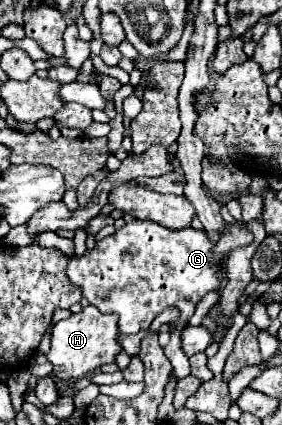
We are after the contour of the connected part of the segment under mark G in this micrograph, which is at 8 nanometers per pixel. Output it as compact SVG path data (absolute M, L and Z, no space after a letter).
M135 219L133 223L123 225L121 229L117 229L113 235L101 239L95 243L93 249L87 249L81 257L73 255L69 259L69 267L67 267L67 275L73 283L77 283L83 291L83 297L95 305L101 313L117 313L119 315L119 329L121 333L139 333L141 329L147 329L151 325L151 321L165 309L165 307L179 307L181 317L171 323L171 327L177 329L177 333L171 333L171 341L165 347L165 355L173 365L175 375L181 379L185 375L191 373L189 367L189 359L185 357L185 353L181 353L181 345L179 345L179 333L181 329L187 325L187 321L193 315L193 309L197 305L197 301L207 295L210 291L214 291L221 285L221 279L217 277L219 267L223 271L223 263L227 259L227 255L235 249L235 247L247 247L253 243L253 233L247 229L245 223L225 223L225 227L221 229L221 235L217 241L213 241L209 237L209 233L205 229L193 229L193 227L185 227L185 229L165 229L163 225L155 223L155 221L141 221Z

